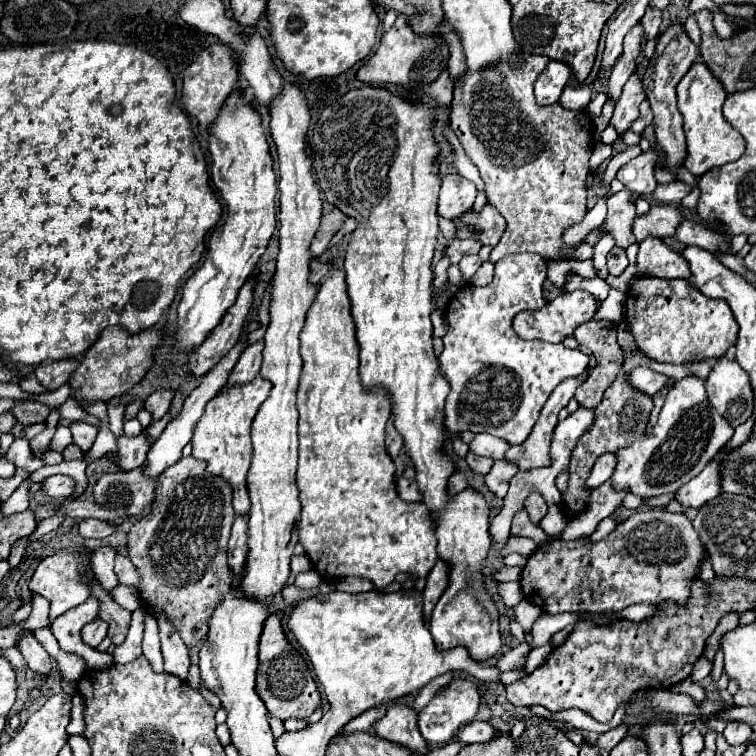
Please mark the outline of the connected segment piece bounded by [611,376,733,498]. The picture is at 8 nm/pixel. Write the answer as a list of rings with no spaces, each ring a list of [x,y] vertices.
[[[685,376],[669,390],[655,426],[631,446],[617,450],[617,468],[611,482],[617,490],[629,488],[633,494],[643,498],[677,492],[715,458],[731,436],[733,428],[725,424],[713,408],[709,408],[703,380],[697,376]]]

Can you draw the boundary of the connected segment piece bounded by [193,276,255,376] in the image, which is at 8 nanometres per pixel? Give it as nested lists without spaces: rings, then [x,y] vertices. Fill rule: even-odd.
[[[251,276],[245,282],[245,286],[241,288],[233,308],[229,308],[229,312],[223,316],[221,324],[215,328],[213,336],[209,336],[209,340],[205,340],[205,344],[201,344],[201,348],[197,348],[197,360],[193,366],[195,376],[209,372],[239,342],[245,318],[253,304],[253,288],[255,288],[255,278]]]

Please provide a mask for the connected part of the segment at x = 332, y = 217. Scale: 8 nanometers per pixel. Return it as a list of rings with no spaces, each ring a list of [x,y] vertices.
[[[333,208],[329,214],[323,216],[321,226],[319,226],[317,234],[315,234],[315,240],[313,240],[313,244],[311,244],[313,256],[321,256],[321,254],[327,250],[331,238],[341,230],[343,222],[345,222],[345,214],[343,214],[339,208]]]

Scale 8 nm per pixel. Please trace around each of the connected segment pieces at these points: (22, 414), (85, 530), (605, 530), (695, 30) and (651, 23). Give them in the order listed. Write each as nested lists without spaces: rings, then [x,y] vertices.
[[[23,400],[23,402],[19,402],[19,404],[13,408],[13,412],[15,412],[17,420],[21,420],[21,422],[17,422],[15,428],[13,428],[15,438],[19,438],[19,436],[23,436],[23,428],[25,428],[27,424],[45,422],[45,418],[49,416],[51,410],[49,410],[49,406],[37,404],[37,402],[33,402],[33,400]]]
[[[81,520],[79,522],[79,534],[83,538],[105,538],[111,532],[115,532],[115,526],[111,526],[109,522],[101,522],[101,520]]]
[[[609,516],[600,522],[595,532],[589,538],[594,542],[606,538],[616,529],[617,524],[617,520],[613,516]]]
[[[695,14],[687,18],[684,26],[685,30],[687,30],[689,38],[691,38],[691,40],[693,40],[693,42],[697,44],[699,50],[701,44],[701,36],[699,35],[699,26],[697,26],[697,22],[695,22]]]
[[[648,7],[645,16],[641,18],[641,26],[645,32],[645,40],[653,40],[657,38],[657,30],[659,30],[662,20],[662,10]]]

